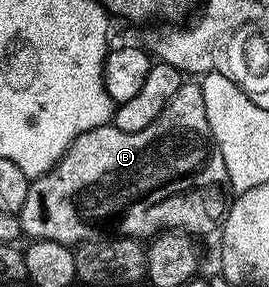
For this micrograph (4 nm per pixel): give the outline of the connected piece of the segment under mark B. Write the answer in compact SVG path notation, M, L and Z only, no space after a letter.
M184 81L176 89L176 97L168 101L164 113L148 129L140 129L140 133L124 133L107 125L76 137L57 165L31 182L20 212L23 232L34 239L51 239L67 245L113 235L149 241L159 231L171 229L217 232L228 210L228 198L222 192L222 186L225 188L228 183L226 169L208 123L201 82L192 82Z

